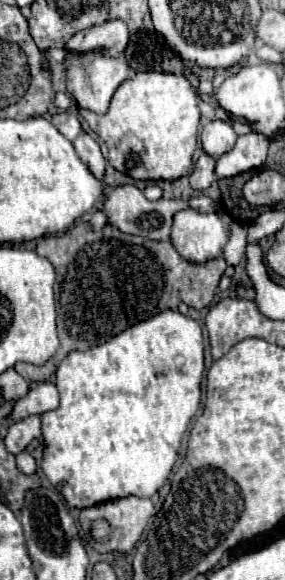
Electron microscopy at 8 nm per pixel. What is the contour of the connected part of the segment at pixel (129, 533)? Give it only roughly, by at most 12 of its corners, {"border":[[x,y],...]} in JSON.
{"border":[[128,496],[80,510],[82,528],[106,518],[114,534],[96,552],[136,546],[152,514],[152,500]]}

